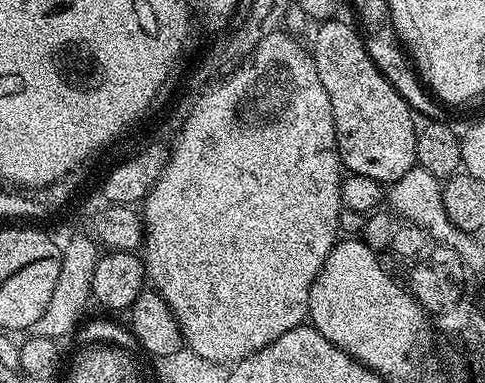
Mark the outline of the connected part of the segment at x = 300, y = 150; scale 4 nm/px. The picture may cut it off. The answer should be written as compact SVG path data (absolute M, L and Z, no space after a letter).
M278 30L271 35L265 36L259 45L253 51L252 57L247 58L242 64L243 67L239 71L234 71L230 75L230 80L226 83L226 91L218 91L218 89L209 90L209 98L203 99L202 103L198 104L197 111L194 111L193 119L190 119L189 126L186 127L184 136L182 137L182 146L178 147L174 162L171 163L169 169L162 171L161 177L156 181L156 185L150 191L149 195L144 200L144 220L145 220L145 242L144 242L144 262L146 264L146 277L149 286L157 291L168 305L168 309L172 309L172 313L176 317L178 327L182 331L182 338L185 346L189 350L194 351L200 357L204 357L213 363L225 364L226 359L229 361L237 361L239 359L247 359L252 353L256 353L260 349L264 349L268 345L272 345L272 341L276 341L276 337L284 337L284 333L288 333L292 329L303 326L307 322L310 313L310 290L316 281L316 277L320 273L320 269L324 265L324 261L328 257L328 253L334 247L335 243L340 238L338 229L338 212L343 210L341 203L341 187L344 178L344 168L342 158L338 156L338 134L334 128L334 118L332 117L332 101L328 101L328 93L324 93L324 85L320 85L320 73L316 73L316 65L314 64L313 54L309 50L306 51L293 39L290 35L285 35L285 30Z

